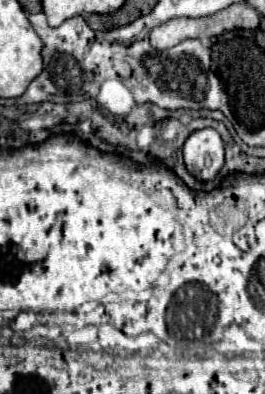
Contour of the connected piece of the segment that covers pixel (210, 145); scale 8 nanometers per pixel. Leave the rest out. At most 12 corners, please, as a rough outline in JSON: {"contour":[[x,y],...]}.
{"contour":[[211,127],[193,131],[183,145],[189,173],[203,181],[225,159],[221,135]]}

